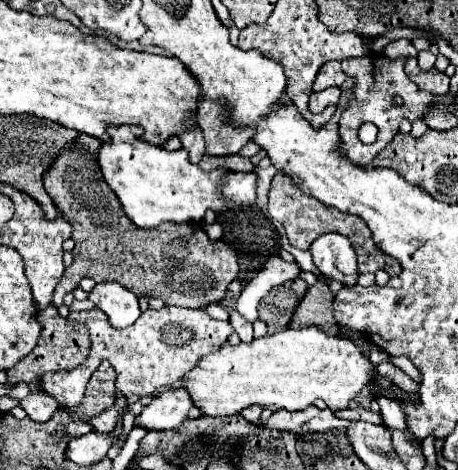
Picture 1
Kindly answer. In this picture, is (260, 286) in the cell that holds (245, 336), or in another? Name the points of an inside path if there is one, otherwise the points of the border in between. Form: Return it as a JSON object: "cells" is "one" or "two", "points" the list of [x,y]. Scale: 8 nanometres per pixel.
{"cells":"two","points":[[233,307],[248,322],[253,323]]}

